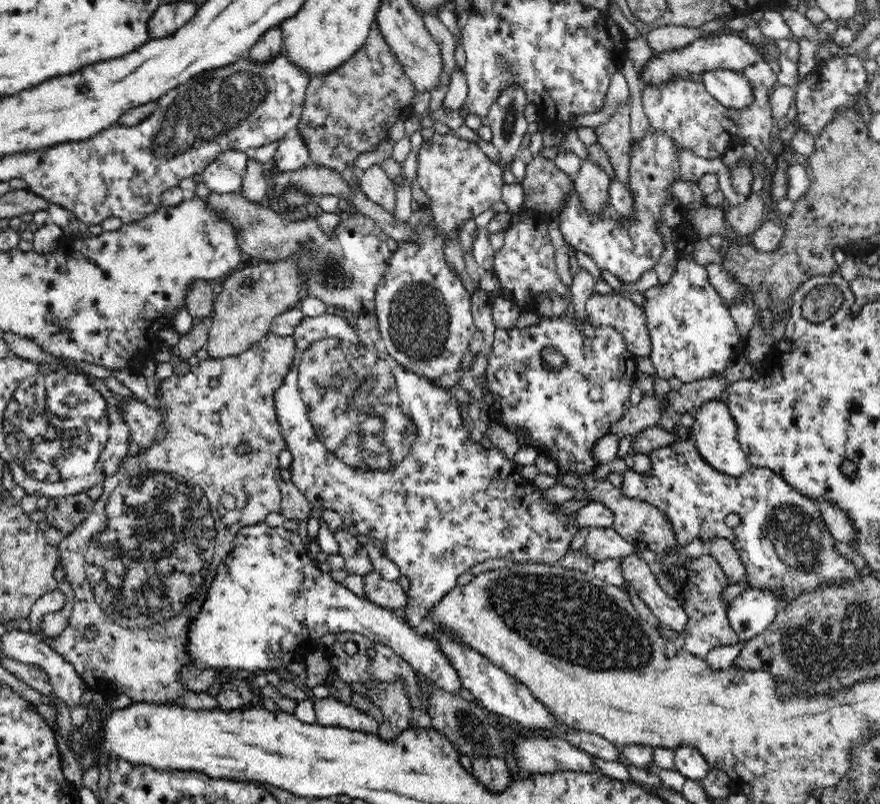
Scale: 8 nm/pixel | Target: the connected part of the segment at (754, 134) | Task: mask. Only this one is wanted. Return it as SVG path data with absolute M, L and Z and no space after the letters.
M756 62L744 69L744 77L752 83L752 102L736 110L720 104L704 86L684 77L670 82L649 83L642 88L642 105L651 130L666 133L677 148L688 148L700 158L721 157L728 146L750 142L762 157L769 147L772 129L771 103L768 89L776 84L776 74L769 62Z

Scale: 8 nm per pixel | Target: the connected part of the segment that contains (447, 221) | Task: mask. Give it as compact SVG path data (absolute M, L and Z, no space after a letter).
M454 132L444 135L434 133L423 141L417 152L416 179L424 193L431 198L431 205L427 208L432 213L432 224L412 226L413 232L417 234L417 243L398 242L397 249L389 259L388 271L378 284L374 313L388 354L418 376L437 380L444 374L452 374L460 369L460 362L468 352L477 330L472 317L471 296L464 289L458 275L446 263L443 242L446 239L459 240L457 230L462 227L464 220L475 219L485 210L492 209L492 204L500 202L502 187L507 182L506 173L482 151L475 140L464 140L454 135Z

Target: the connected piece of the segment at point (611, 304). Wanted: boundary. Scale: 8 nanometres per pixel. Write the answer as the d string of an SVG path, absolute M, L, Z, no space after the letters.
M593 292L585 310L592 325L616 328L632 354L637 357L648 357L651 354L652 341L644 311L632 300L626 300L618 294L602 296Z

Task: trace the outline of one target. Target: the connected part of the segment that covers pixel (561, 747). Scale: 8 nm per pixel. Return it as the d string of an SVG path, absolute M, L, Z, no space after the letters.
M524 738L516 746L518 766L532 774L549 774L549 772L584 771L594 772L596 766L593 757L576 749L566 740L553 738Z

